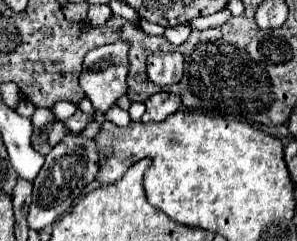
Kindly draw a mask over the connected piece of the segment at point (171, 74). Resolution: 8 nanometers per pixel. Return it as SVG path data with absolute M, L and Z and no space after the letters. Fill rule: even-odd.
M154 52L147 57L147 73L152 83L168 87L178 83L184 74L184 57L179 52Z

